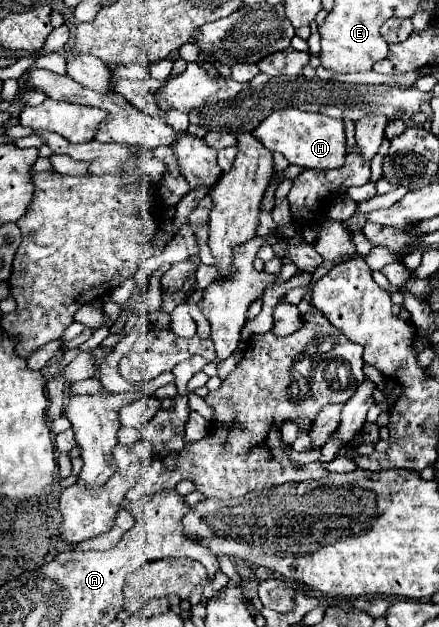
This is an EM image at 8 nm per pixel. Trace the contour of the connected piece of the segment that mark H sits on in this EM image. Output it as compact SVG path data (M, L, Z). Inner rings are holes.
M298 109L274 111L254 129L254 137L258 137L266 149L282 153L292 165L304 169L334 169L342 167L346 159L346 135L342 119L332 119L320 113L304 113Z

